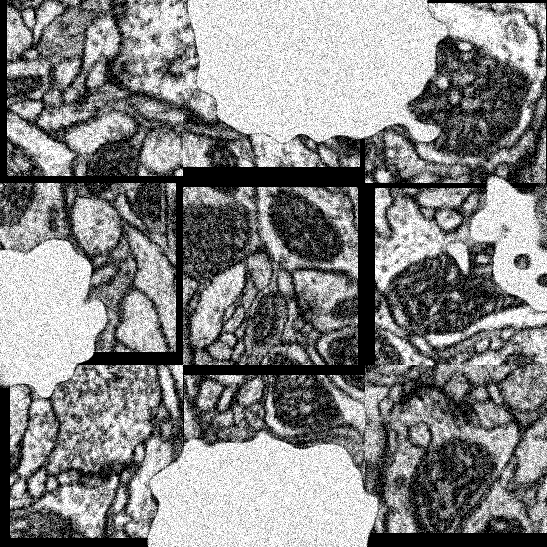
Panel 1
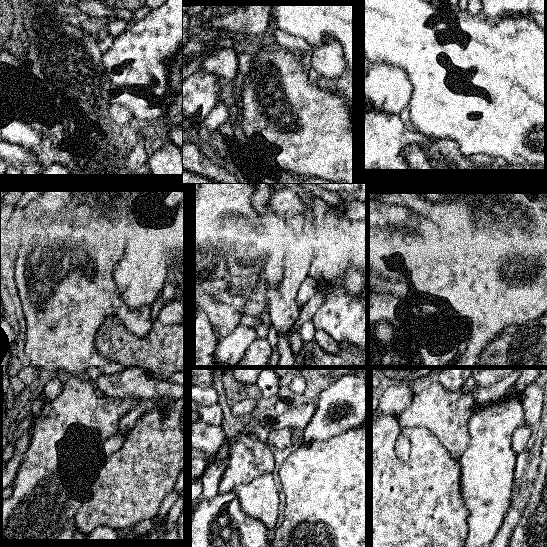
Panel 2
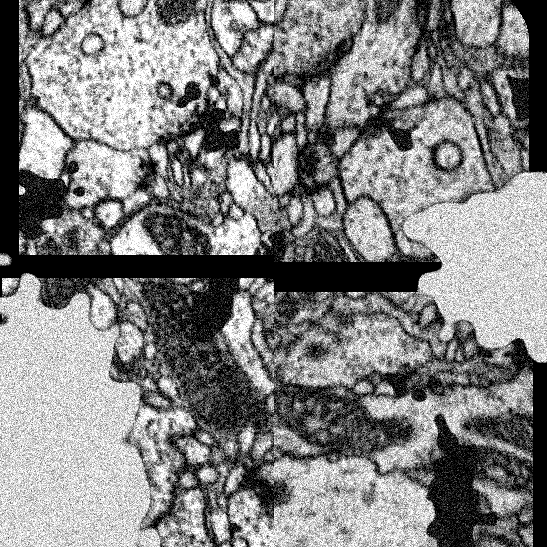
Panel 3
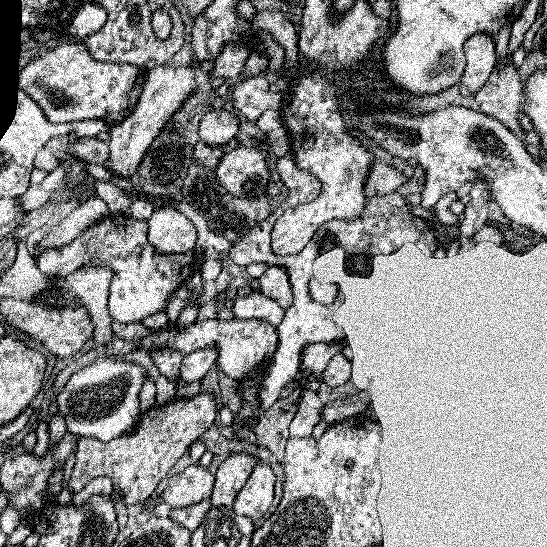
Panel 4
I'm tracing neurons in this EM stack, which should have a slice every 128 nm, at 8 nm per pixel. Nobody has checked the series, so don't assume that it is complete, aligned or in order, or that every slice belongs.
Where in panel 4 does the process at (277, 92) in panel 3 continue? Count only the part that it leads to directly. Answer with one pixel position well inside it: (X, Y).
(167, 362)

